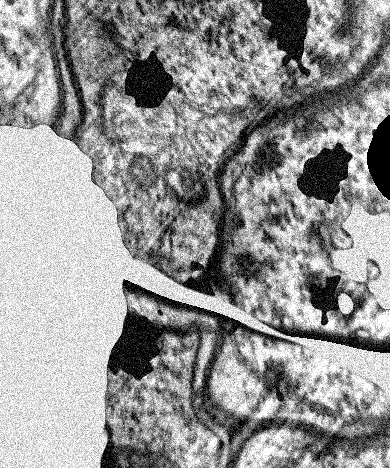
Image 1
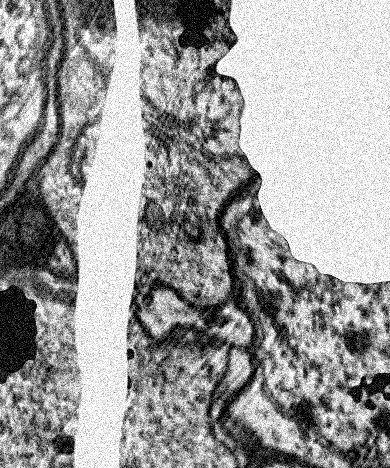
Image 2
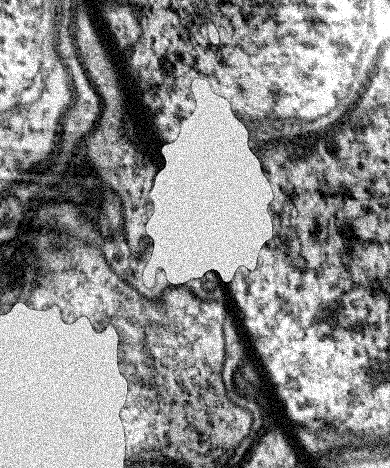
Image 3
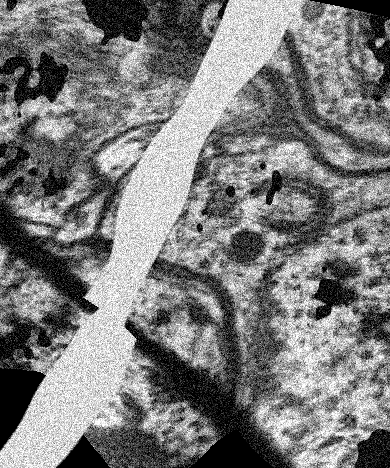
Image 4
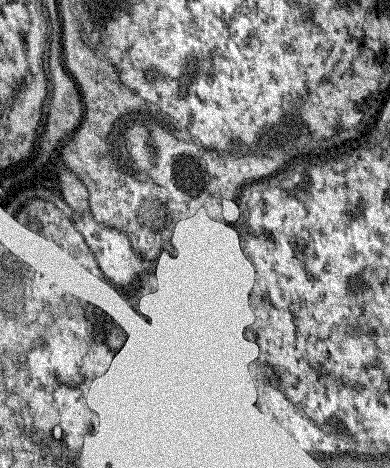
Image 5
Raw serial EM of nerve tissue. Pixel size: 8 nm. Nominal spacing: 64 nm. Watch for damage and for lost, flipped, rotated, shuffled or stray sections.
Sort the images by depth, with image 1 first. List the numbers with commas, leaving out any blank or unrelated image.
1, 2, 3, 4, 5

